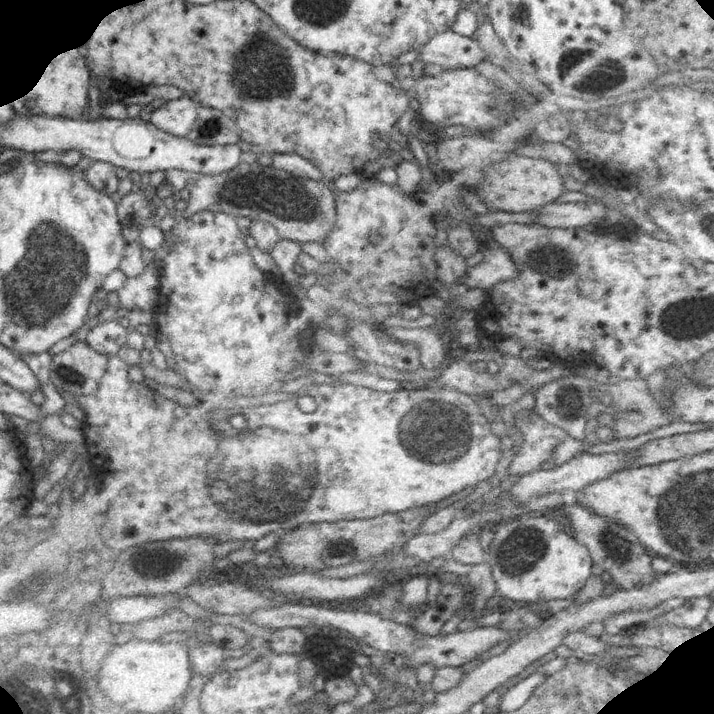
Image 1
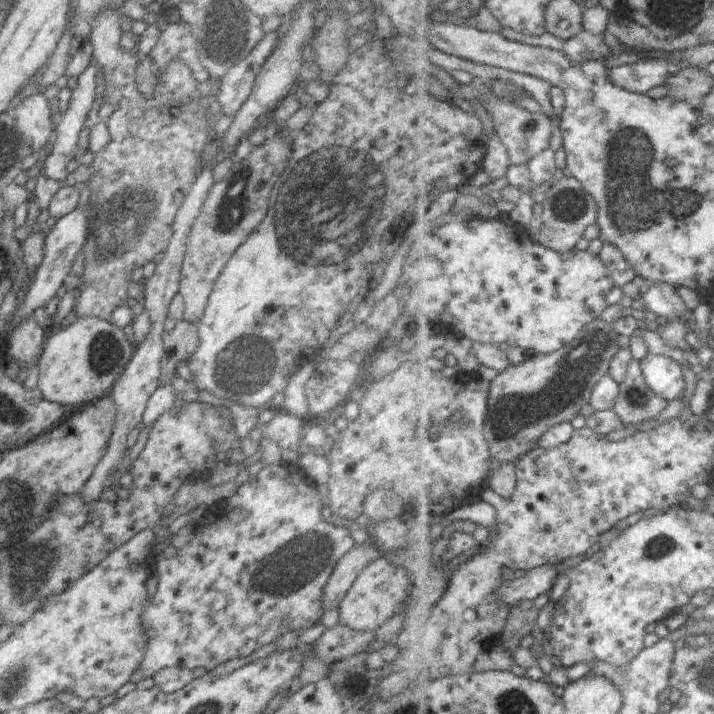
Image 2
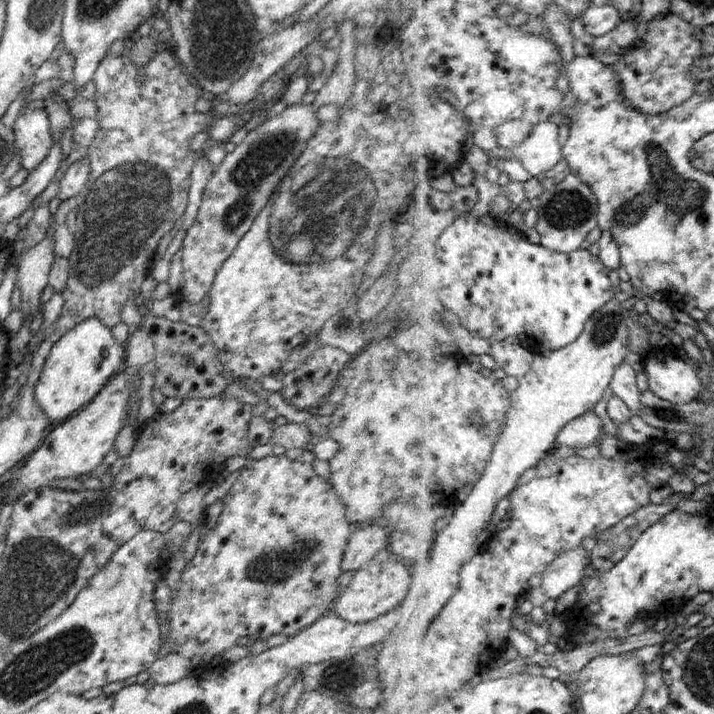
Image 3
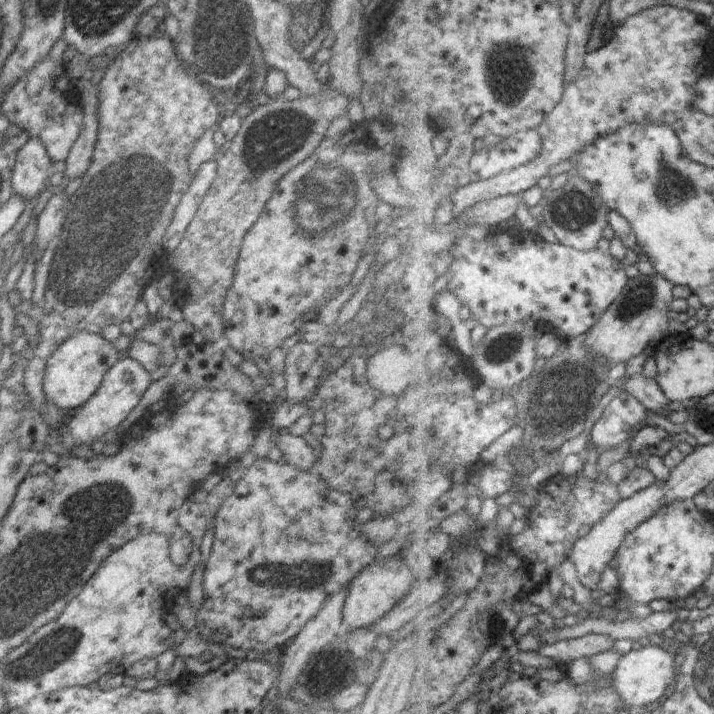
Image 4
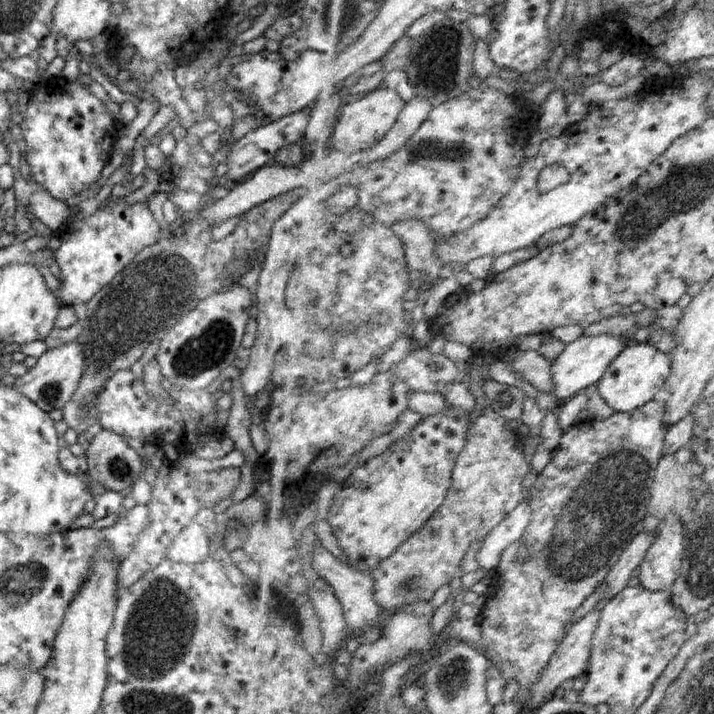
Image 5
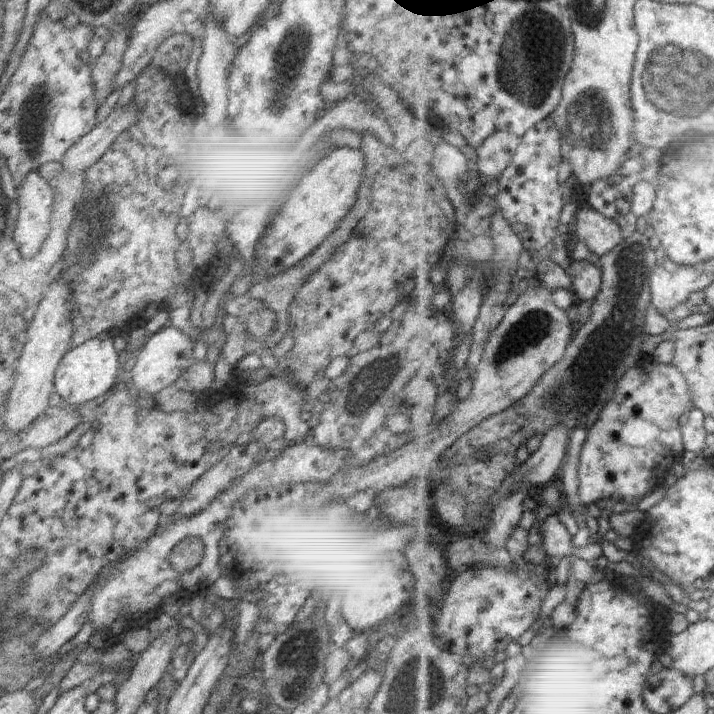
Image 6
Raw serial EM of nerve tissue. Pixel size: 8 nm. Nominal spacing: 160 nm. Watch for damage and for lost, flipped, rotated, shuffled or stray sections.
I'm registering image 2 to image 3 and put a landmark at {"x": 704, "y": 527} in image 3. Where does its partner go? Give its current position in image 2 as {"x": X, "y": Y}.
{"x": 699, "y": 525}

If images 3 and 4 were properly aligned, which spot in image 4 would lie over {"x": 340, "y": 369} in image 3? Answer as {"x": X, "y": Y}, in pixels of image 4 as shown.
{"x": 339, "y": 371}

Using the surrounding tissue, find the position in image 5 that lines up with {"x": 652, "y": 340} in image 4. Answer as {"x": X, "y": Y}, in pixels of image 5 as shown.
{"x": 62, "y": 337}

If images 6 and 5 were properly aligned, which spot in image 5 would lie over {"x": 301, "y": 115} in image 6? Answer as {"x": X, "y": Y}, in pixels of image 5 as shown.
{"x": 382, "y": 604}

